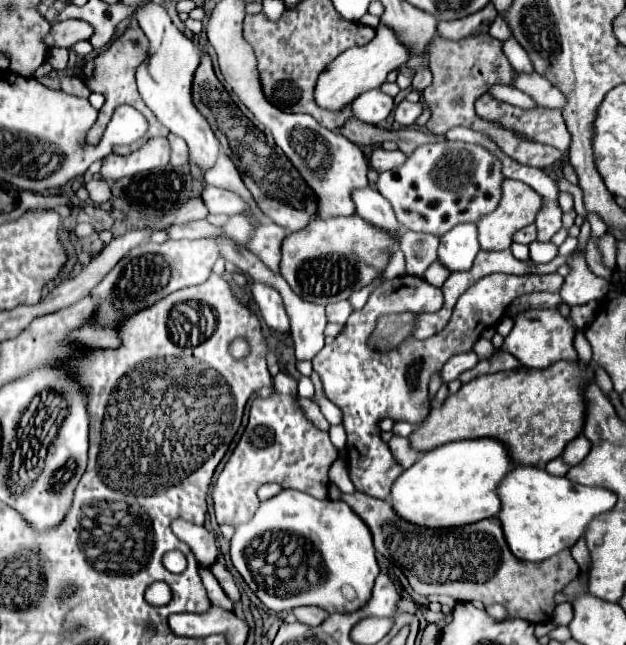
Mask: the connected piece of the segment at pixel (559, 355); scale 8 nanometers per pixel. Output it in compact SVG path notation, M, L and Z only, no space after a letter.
M526 310L514 318L514 328L504 338L502 350L518 358L526 368L548 368L558 360L578 362L574 350L574 326L556 310Z

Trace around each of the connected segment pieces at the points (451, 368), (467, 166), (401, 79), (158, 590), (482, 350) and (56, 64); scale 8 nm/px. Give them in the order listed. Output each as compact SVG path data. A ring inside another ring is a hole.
M466 352L466 354L458 354L458 356L454 356L444 368L442 368L442 380L448 384L450 380L454 380L454 378L458 378L464 370L468 370L468 368L474 368L474 362L476 358L474 358L474 352Z
M442 140L418 146L402 166L382 172L378 192L392 204L400 226L442 236L456 224L476 224L484 214L496 210L500 202L500 182L504 182L500 160L484 146Z
M402 66L402 68L400 68L398 80L396 80L396 84L400 86L400 90L410 88L410 84L412 84L412 76L414 76L414 70L412 70L412 68L408 68L408 66Z
M152 584L148 590L146 590L146 600L150 604L156 604L156 606L162 606L170 600L170 588L166 584Z
M480 338L480 340L474 344L474 352L478 354L478 358L480 358L480 360L488 360L488 358L492 358L492 356L496 354L496 348L492 346L492 342L490 342L490 340Z
M50 48L46 62L48 62L54 70L64 70L66 64L68 64L68 50L64 50L64 48Z

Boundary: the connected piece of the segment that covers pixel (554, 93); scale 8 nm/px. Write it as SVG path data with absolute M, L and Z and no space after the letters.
M514 72L516 74L516 82L512 82L514 88L522 90L524 94L528 94L538 106L546 106L546 108L564 108L566 98L562 96L562 92L552 86L544 76L530 72Z

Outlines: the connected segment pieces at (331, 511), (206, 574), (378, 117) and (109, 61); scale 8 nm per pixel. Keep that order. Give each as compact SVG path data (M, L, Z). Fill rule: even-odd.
M282 490L274 498L260 504L256 514L236 528L230 556L234 568L242 574L252 592L274 612L292 610L296 606L318 606L326 612L356 612L372 594L376 576L380 574L372 546L372 534L348 504L330 498L318 500L298 490Z
M202 568L202 582L204 582L204 588L206 588L206 592L208 592L208 598L212 600L212 604L218 604L220 608L224 608L224 610L232 610L232 602L230 602L230 598L224 594L224 590L220 588L220 584L218 584L218 580L214 578L214 574L208 570L208 568Z
M378 88L376 90L368 90L364 94L360 94L354 102L352 102L352 114L356 120L364 122L364 124L372 124L378 126L382 120L388 118L388 114L394 108L394 100L388 94L382 94Z
M128 27L126 32L124 32L122 36L118 36L106 50L102 50L98 56L90 58L90 60L84 64L82 76L84 76L86 86L90 88L90 92L100 92L100 94L106 98L104 106L100 108L98 120L96 120L90 132L88 132L88 142L90 142L90 144L98 144L98 142L100 142L100 138L102 138L102 134L104 134L104 130L106 130L106 124L108 124L110 118L112 118L112 112L114 112L120 104L130 104L130 106L134 106L134 108L136 108L138 112L142 112L144 118L148 120L148 130L146 130L146 134L144 134L142 140L154 138L154 136L168 136L168 128L162 126L162 124L154 118L154 114L152 114L150 108L144 104L144 100L142 100L140 94L138 94L138 88L136 88L136 76L134 76L134 74L136 74L136 68L140 66L140 62L144 62L144 58L148 58L148 48L146 48L146 44L148 44L148 40L144 38L144 34L142 34L142 30L139 27ZM134 40L138 40L140 46L136 46Z

